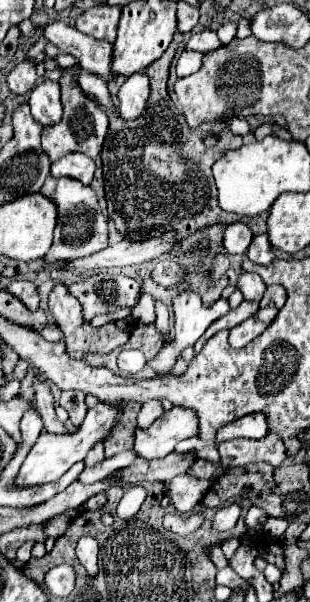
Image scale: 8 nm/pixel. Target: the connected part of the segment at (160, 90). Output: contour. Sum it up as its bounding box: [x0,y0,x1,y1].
[101,42,267,240]

